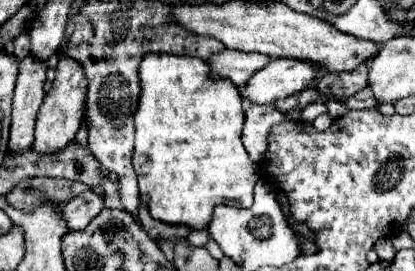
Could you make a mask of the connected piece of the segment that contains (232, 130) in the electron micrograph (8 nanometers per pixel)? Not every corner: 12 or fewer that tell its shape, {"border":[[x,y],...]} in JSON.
{"border":[[147,53],[133,167],[165,223],[251,207],[235,83]]}

